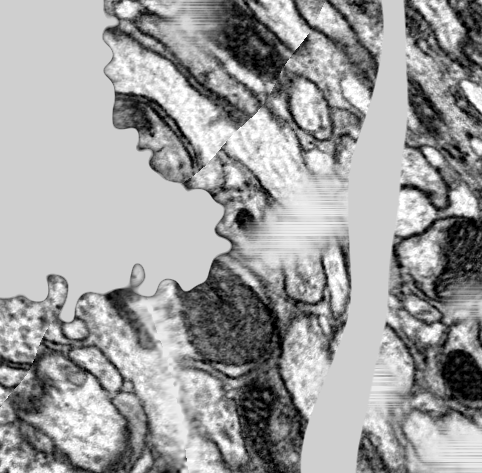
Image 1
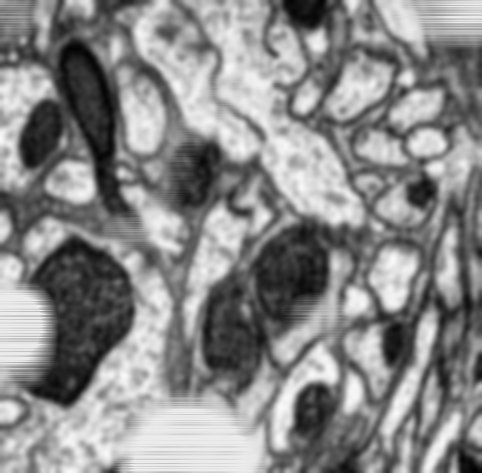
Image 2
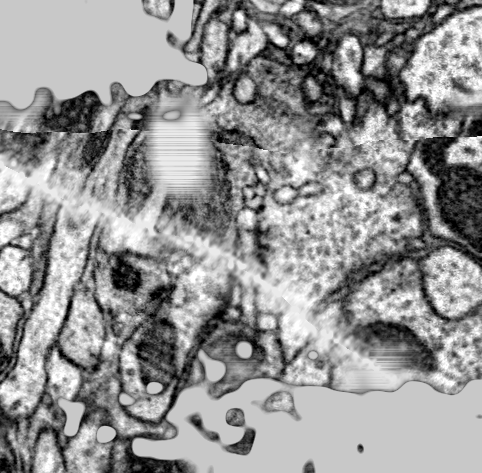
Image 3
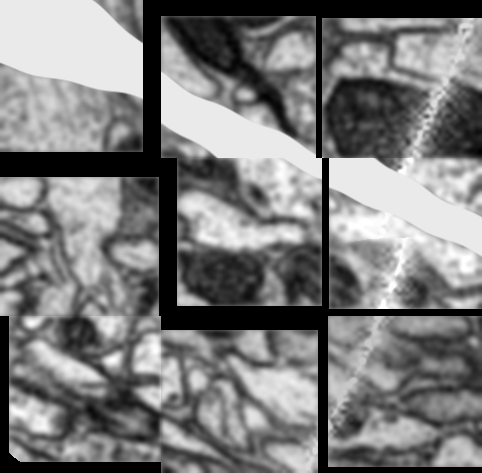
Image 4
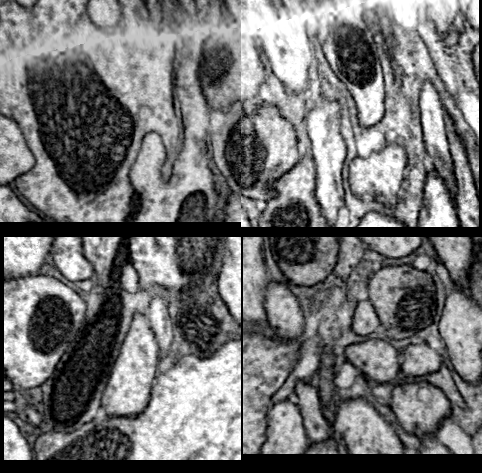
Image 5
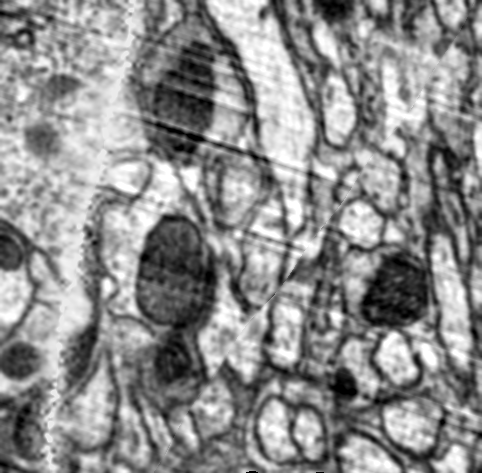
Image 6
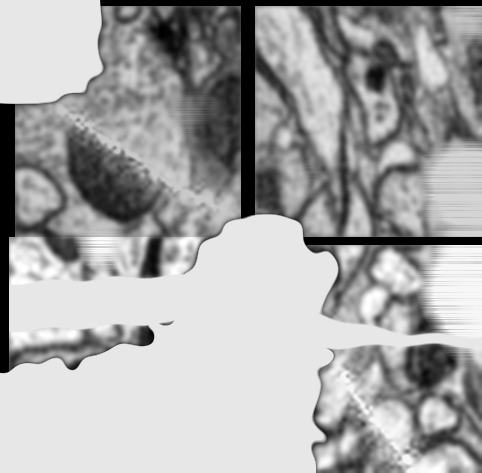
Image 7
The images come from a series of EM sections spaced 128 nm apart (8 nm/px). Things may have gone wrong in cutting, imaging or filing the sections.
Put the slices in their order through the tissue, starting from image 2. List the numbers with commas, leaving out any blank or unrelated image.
2, 4, 5, 7, 6, 1, 3

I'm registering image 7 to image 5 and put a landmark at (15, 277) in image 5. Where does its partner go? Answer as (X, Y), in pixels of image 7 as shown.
(39, 335)

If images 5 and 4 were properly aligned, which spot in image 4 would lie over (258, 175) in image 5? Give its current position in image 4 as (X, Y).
(285, 274)

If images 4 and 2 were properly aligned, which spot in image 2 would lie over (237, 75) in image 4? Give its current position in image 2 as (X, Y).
(117, 146)

